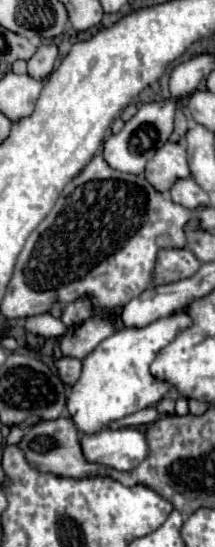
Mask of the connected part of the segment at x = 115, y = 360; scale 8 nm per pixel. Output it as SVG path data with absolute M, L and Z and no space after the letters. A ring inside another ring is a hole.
M174 311L172 315L158 319L142 329L118 329L106 337L84 361L82 375L72 385L66 401L70 419L76 423L78 431L92 435L92 431L108 429L112 421L132 415L140 409L156 405L170 389L168 383L158 381L150 375L150 363L162 347L166 347L180 329L188 327L192 319L184 311Z

